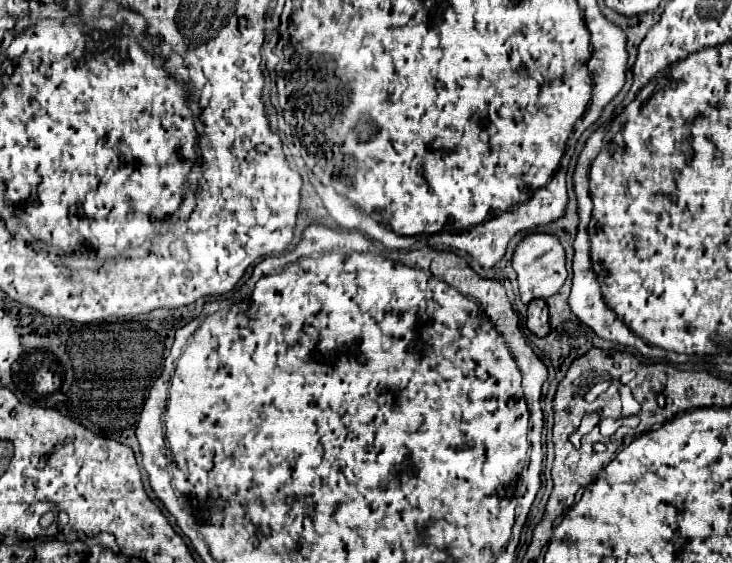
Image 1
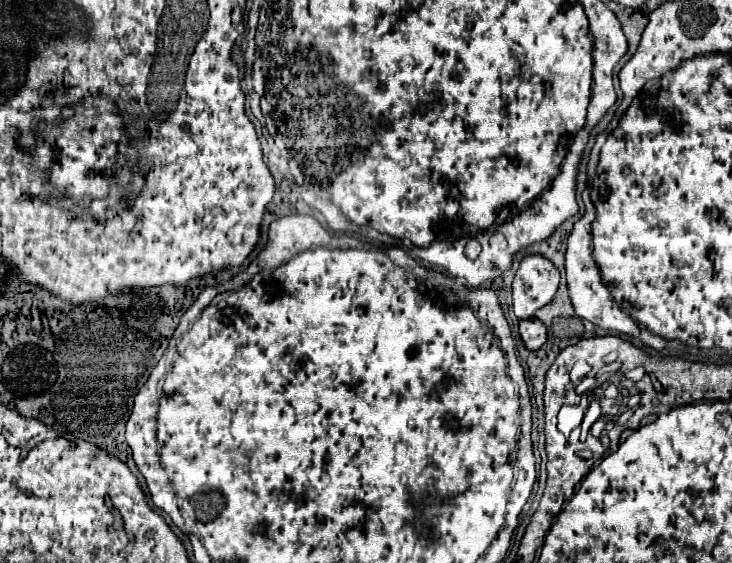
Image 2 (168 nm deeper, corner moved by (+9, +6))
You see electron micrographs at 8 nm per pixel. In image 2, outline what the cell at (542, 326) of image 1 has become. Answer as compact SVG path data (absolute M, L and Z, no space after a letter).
M538 318L520 322L520 338L530 352L540 350L546 344L546 336L548 336L546 326Z

